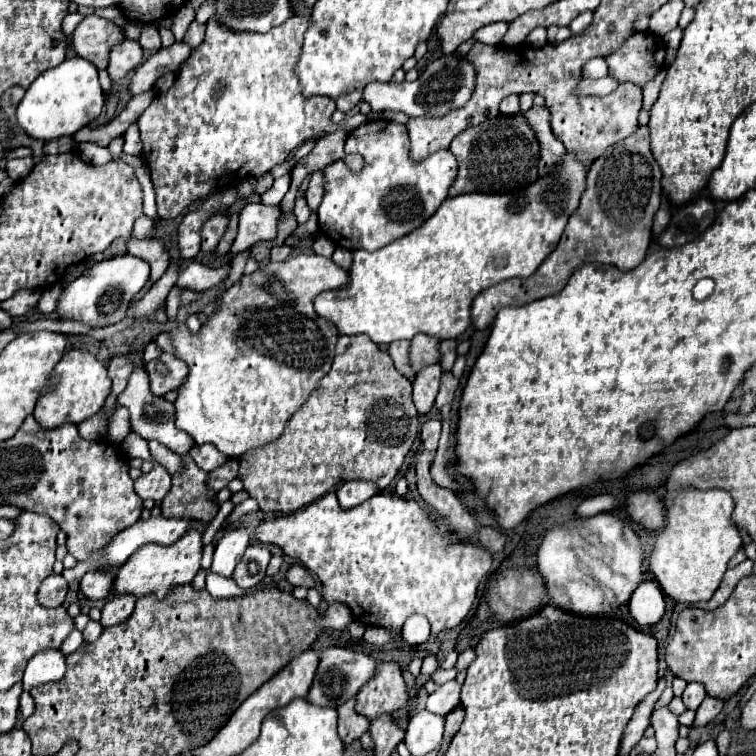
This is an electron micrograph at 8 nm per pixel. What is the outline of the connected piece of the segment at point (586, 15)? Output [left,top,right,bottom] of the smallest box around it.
[570,11,593,34]

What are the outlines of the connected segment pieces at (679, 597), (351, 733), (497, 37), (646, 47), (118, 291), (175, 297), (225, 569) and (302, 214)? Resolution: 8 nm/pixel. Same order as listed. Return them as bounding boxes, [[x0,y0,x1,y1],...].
[[650,488,742,602],[336,700,370,746],[474,22,508,44],[604,32,666,86],[54,254,148,326],[166,288,182,320],[210,528,250,578],[293,187,311,225]]

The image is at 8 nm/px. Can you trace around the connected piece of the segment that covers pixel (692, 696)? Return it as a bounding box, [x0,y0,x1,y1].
[682,682,706,710]

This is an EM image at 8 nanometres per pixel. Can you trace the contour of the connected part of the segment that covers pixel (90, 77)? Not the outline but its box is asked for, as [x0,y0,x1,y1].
[18,58,104,140]

